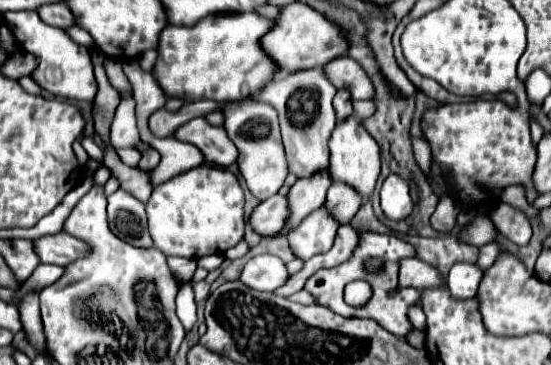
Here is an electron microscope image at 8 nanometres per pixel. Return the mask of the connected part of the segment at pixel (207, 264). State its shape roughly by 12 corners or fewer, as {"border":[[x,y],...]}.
{"border":[[223,254],[203,256],[197,260],[197,266],[211,270],[219,268]]}

